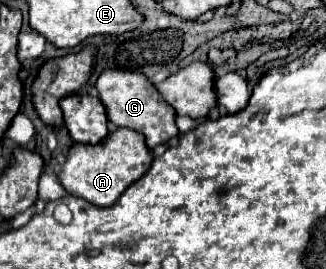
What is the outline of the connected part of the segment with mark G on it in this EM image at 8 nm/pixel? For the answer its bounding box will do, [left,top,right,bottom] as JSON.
[95,70,179,150]

